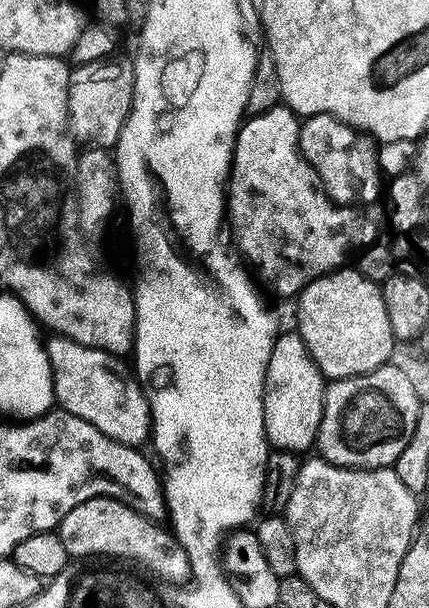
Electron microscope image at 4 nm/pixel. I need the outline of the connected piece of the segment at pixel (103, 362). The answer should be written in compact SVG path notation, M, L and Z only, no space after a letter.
M53 335L51 339L46 347L54 378L56 404L63 411L74 414L74 418L82 418L82 422L90 422L90 426L102 430L106 438L114 438L114 442L128 448L143 449L152 438L152 411L129 365L127 368L121 357L87 348L64 336Z

